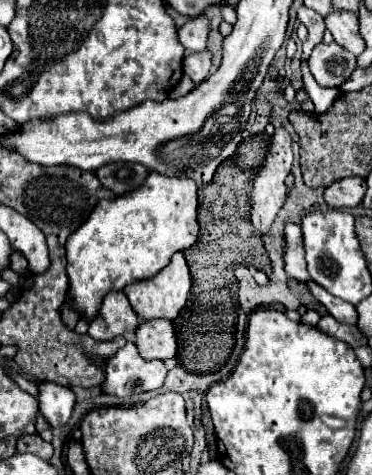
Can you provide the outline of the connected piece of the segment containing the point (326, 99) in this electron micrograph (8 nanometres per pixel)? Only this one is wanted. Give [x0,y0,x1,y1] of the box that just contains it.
[301,61,340,115]

